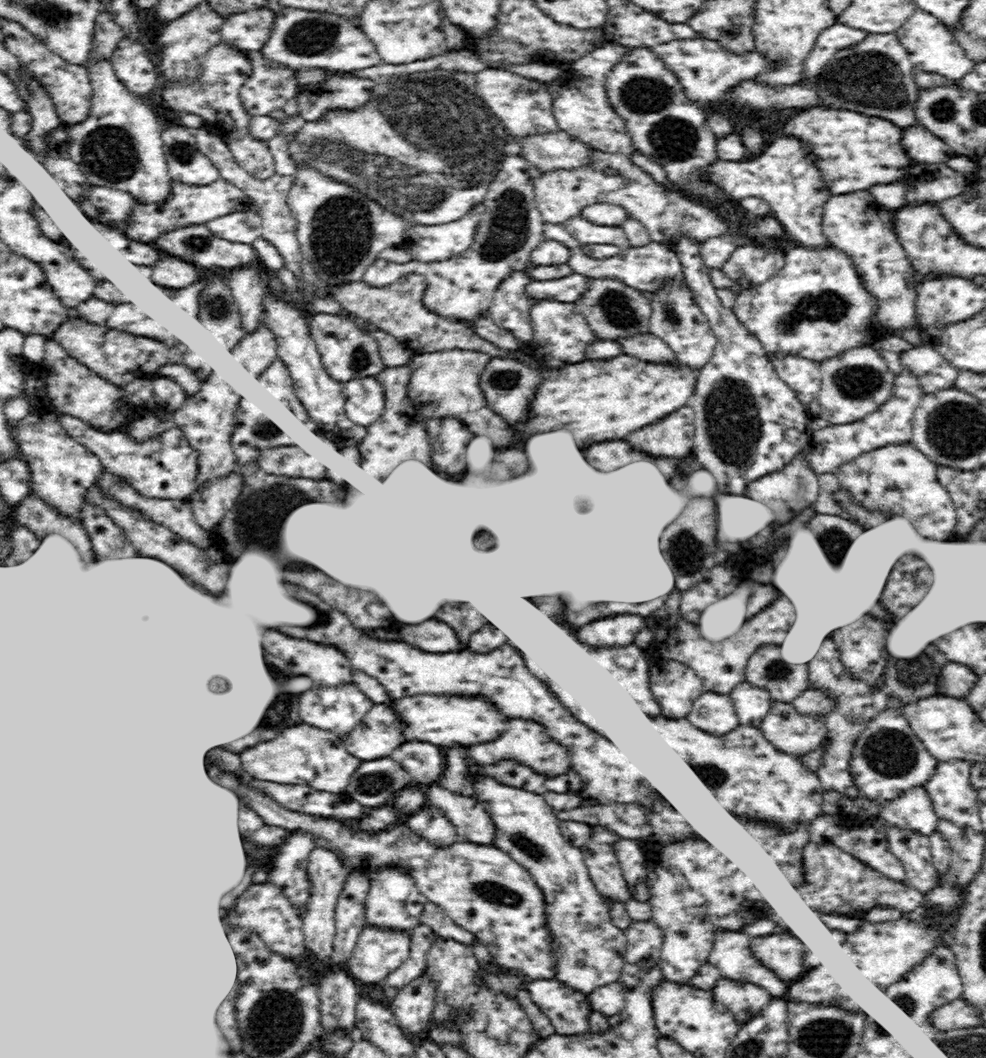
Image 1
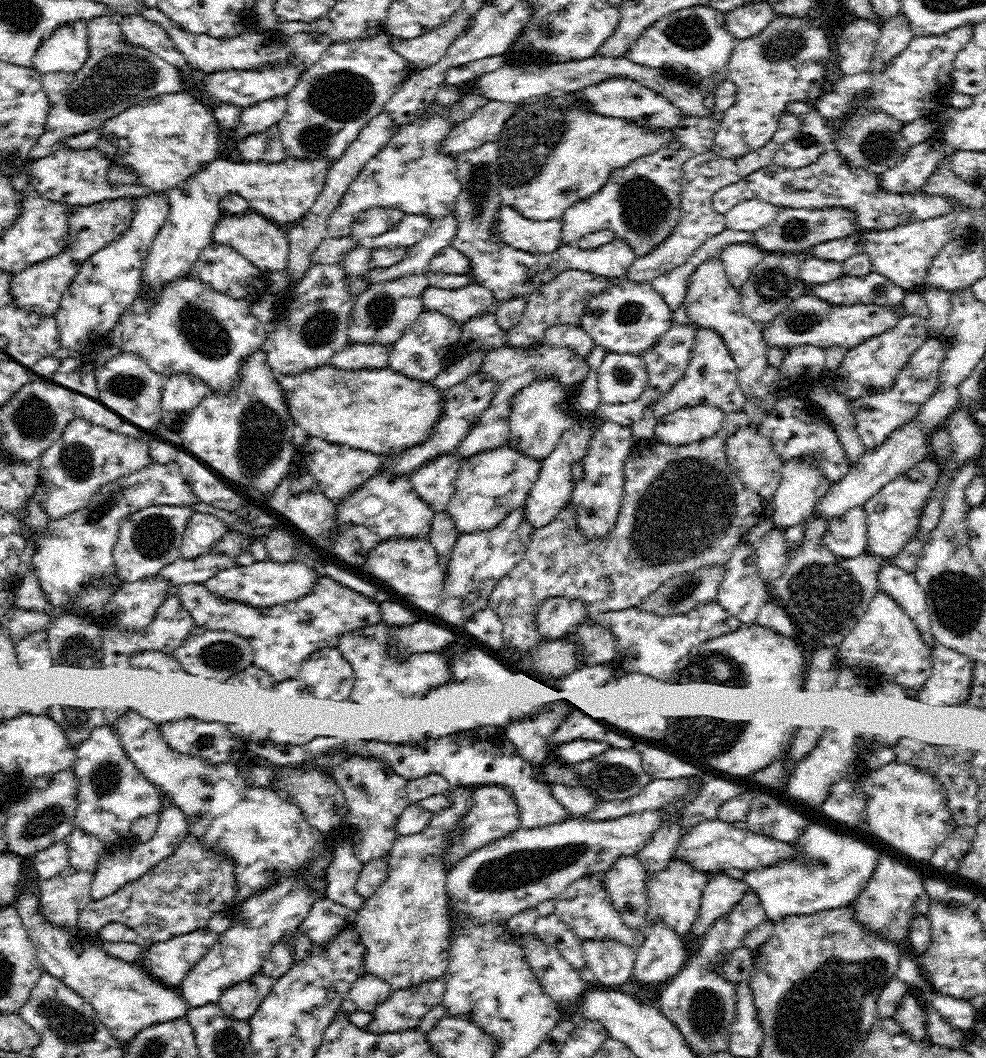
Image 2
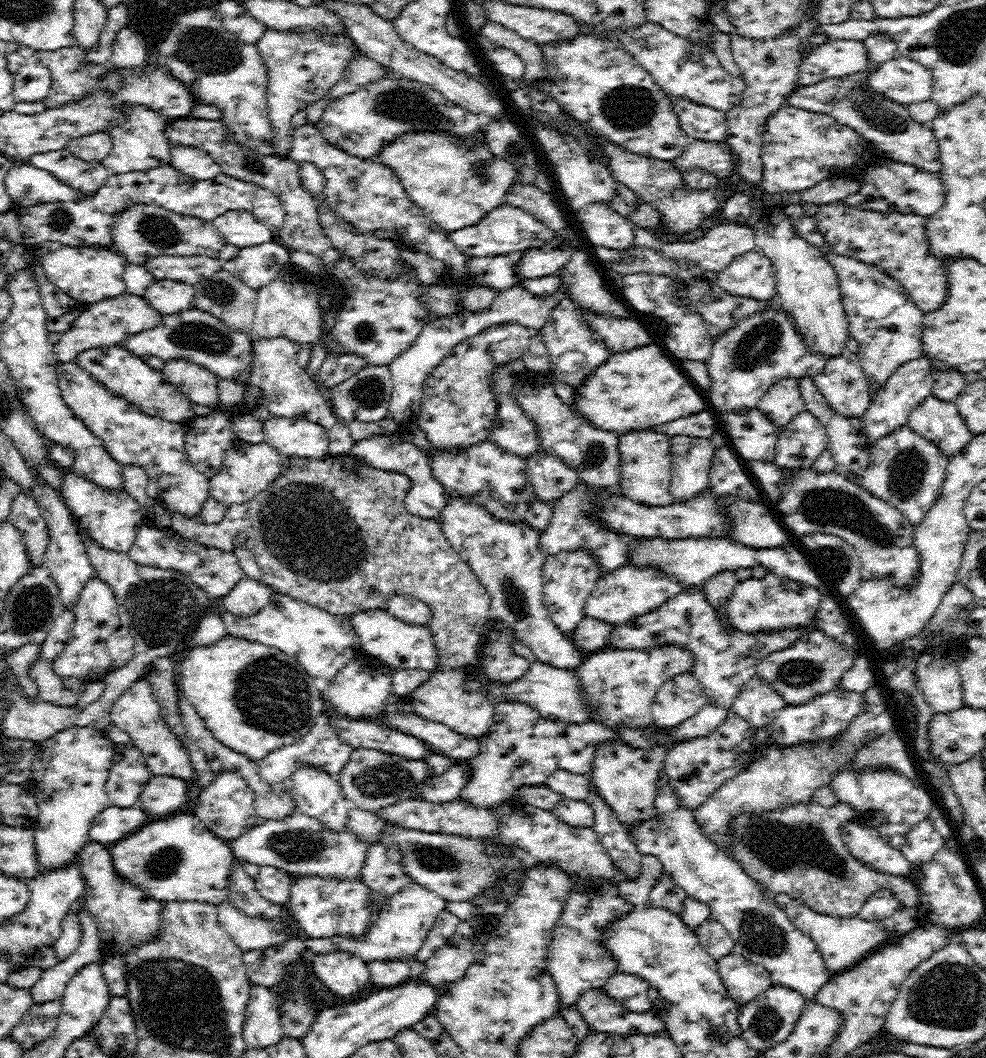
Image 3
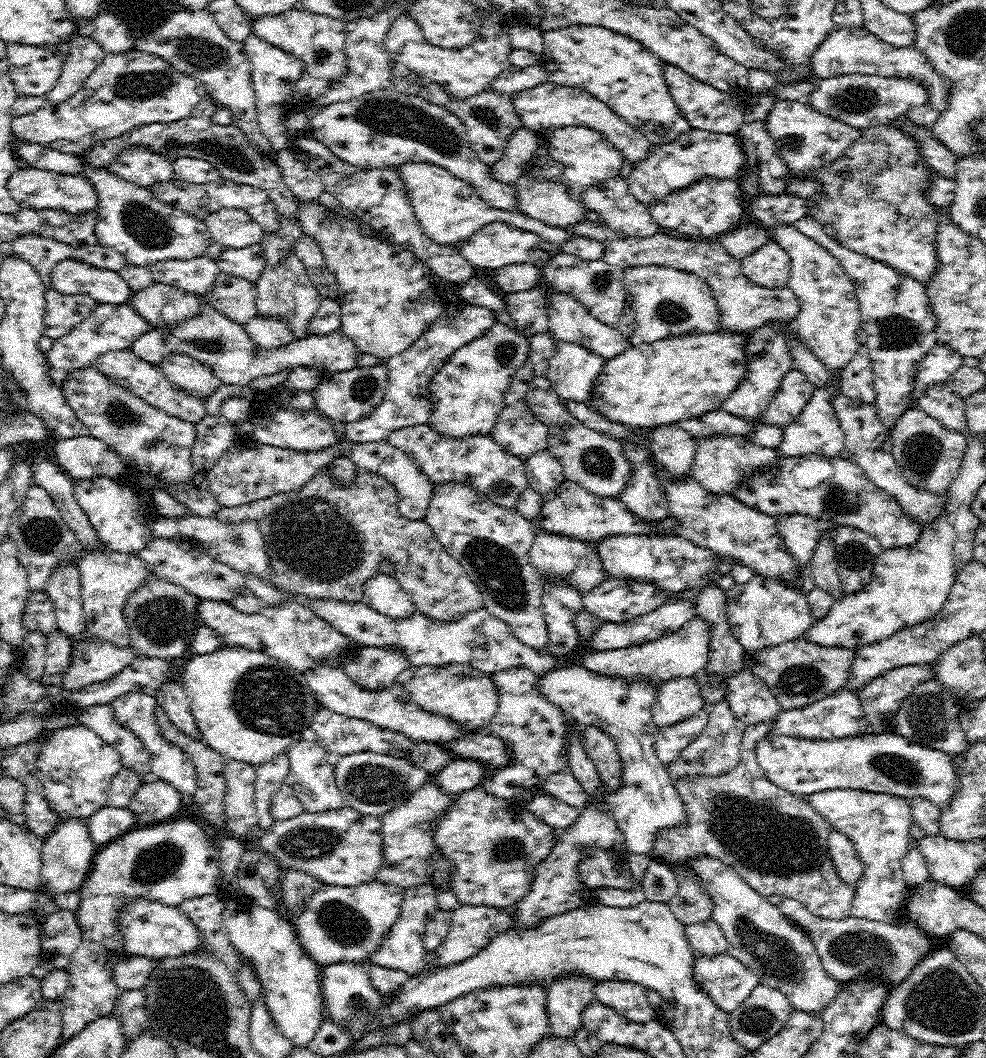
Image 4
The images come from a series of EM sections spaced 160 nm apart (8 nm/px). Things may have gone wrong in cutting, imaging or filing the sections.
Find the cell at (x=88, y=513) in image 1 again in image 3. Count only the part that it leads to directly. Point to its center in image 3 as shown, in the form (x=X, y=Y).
(x=215, y=572)

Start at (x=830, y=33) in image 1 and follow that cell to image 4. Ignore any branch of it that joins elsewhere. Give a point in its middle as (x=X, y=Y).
(x=847, y=51)

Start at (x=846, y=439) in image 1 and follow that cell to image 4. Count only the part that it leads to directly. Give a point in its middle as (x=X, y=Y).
(x=942, y=362)

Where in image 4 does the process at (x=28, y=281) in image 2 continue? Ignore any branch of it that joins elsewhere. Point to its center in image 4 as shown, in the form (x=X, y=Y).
(x=874, y=201)

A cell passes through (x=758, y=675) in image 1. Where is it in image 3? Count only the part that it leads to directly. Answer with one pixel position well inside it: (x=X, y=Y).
(x=793, y=671)

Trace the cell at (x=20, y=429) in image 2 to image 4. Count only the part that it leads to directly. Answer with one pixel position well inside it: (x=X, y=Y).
(x=948, y=408)

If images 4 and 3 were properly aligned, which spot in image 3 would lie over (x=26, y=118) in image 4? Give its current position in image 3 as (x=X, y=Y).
(x=30, y=116)

